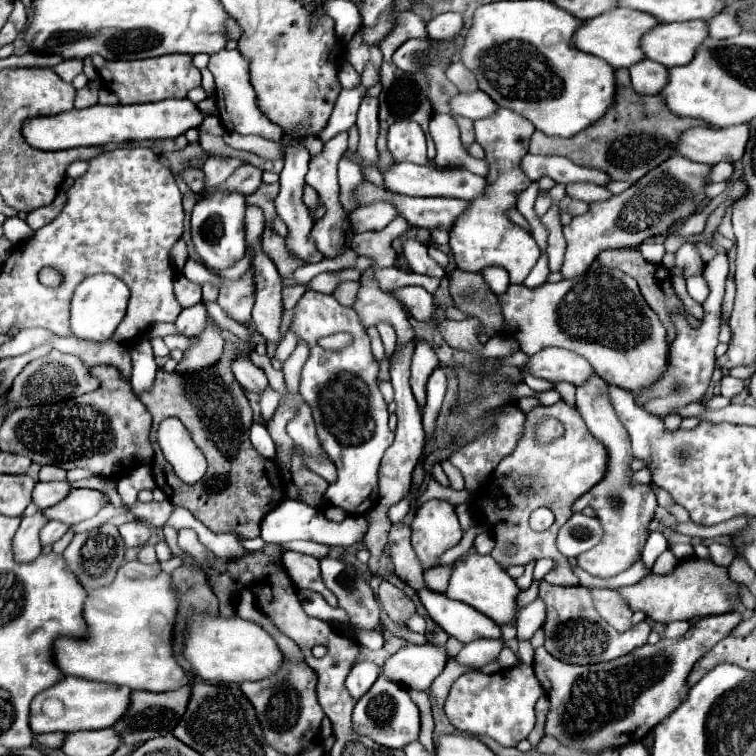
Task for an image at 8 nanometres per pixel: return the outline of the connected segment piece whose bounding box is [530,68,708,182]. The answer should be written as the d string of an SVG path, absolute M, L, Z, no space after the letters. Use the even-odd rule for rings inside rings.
M622 68L616 72L618 80L618 104L598 120L598 124L592 124L590 128L584 128L578 132L578 136L572 138L560 138L560 136L548 136L544 132L534 132L530 140L530 152L532 154L558 154L570 158L578 166L588 166L602 170L610 176L610 180L624 180L624 182L636 182L646 172L668 160L680 136L694 126L708 126L704 120L692 120L682 118L668 110L662 96L640 96L634 92L630 84L630 72L628 68Z

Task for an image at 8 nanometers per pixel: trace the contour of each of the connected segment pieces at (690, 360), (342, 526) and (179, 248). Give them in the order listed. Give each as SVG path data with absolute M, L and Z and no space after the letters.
M718 252L710 262L704 264L702 276L706 280L710 292L706 301L702 304L704 317L700 328L690 328L686 318L682 314L674 314L674 326L678 328L678 336L672 342L670 348L670 362L668 362L668 370L664 374L662 380L658 380L658 384L654 384L654 388L646 388L646 392L638 392L636 400L638 404L642 404L646 410L654 412L656 416L668 416L672 414L678 406L686 406L690 402L700 402L704 398L704 392L710 384L712 372L714 372L714 364L716 364L716 356L714 350L718 346L718 336L720 332L721 306L725 293L726 279L729 275L729 260L724 252Z
M284 500L278 508L274 508L274 512L270 512L270 516L266 516L266 520L262 520L262 534L260 538L264 542L272 542L272 544L284 544L284 542L292 542L292 540L312 540L312 542L320 542L320 544L328 544L328 546L354 546L360 542L362 534L366 532L366 518L364 516L346 516L344 522L336 524L324 518L324 512L318 508L312 508L304 502L294 502L294 500Z
M178 240L178 244L174 244L174 248L172 248L172 262L174 262L176 270L182 270L186 260L188 260L186 244L184 244L184 240Z

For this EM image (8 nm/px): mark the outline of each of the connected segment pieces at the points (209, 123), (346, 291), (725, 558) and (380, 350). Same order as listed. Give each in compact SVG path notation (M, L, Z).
M206 116L204 122L202 122L202 126L200 126L200 130L208 130L210 134L218 134L218 136L224 134L224 128L222 128L218 116Z
M342 282L342 284L336 288L334 298L336 298L342 306L354 306L358 288L360 288L360 282Z
M710 544L710 558L714 564L718 566L730 566L730 562L734 560L736 552L734 552L734 544L732 546L720 546L720 544Z
M371 326L367 329L367 333L371 340L371 348L373 356L377 361L381 361L386 358L385 349L380 335L375 326Z

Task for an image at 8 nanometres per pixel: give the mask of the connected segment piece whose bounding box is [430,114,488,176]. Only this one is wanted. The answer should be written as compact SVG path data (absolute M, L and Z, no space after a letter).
M436 114L430 122L430 136L438 150L434 164L438 164L442 168L460 166L478 176L486 176L486 172L488 172L486 160L478 160L468 154L468 150L460 142L458 126L454 124L454 120L450 120L450 116Z

